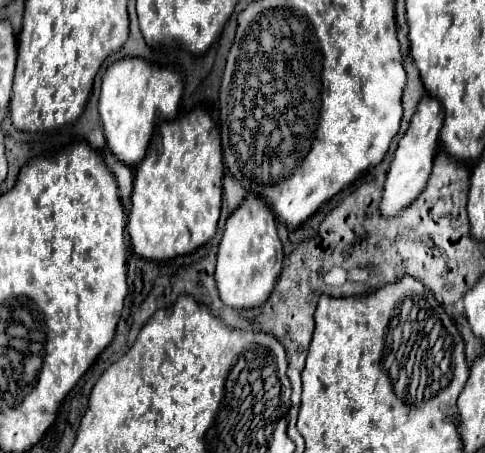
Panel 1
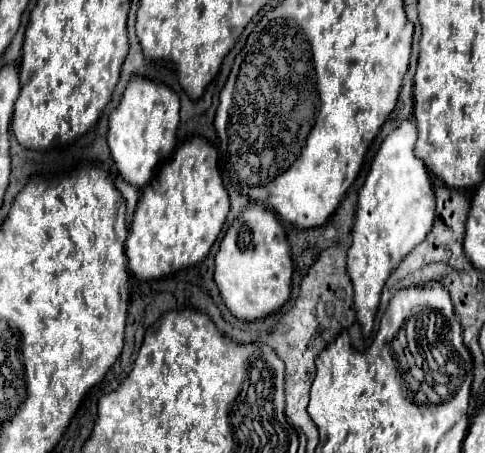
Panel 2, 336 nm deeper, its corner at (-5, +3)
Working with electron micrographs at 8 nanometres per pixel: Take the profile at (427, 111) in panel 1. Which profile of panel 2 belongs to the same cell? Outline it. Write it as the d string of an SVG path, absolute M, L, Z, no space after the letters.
M413 116L401 122L381 144L373 158L367 180L359 192L357 216L353 224L353 240L347 256L347 270L353 280L357 320L365 336L373 328L383 284L391 270L431 232L435 218L435 194L431 174L425 164L415 158L417 124Z

